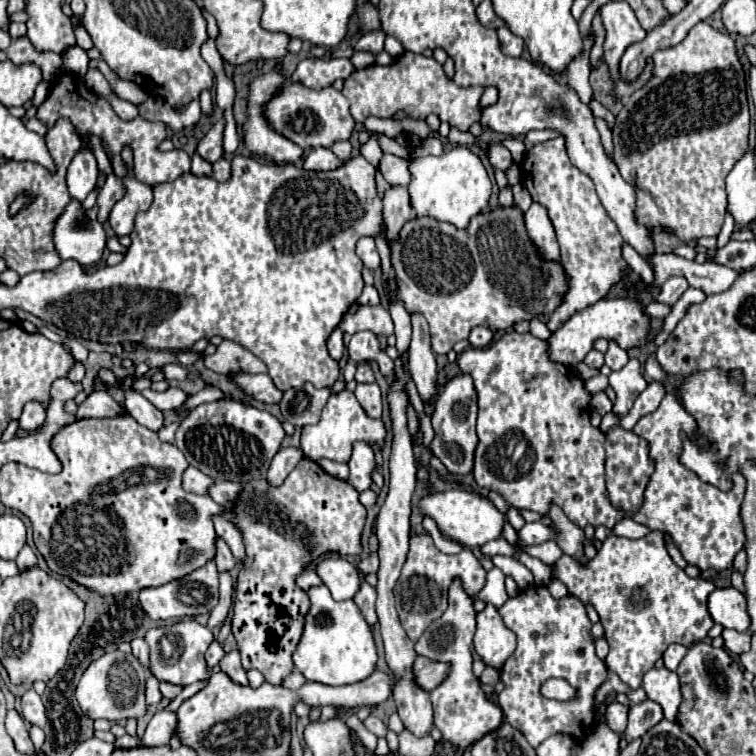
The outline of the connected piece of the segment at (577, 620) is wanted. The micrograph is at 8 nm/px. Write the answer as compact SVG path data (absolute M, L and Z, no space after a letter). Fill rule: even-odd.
M531 586L527 590L519 592L515 598L509 598L499 608L499 614L503 618L503 624L509 630L513 630L517 636L517 648L515 648L513 656L509 658L509 662L505 662L505 666L501 670L501 680L505 682L505 690L499 694L499 706L503 710L503 720L509 722L513 728L517 728L533 748L537 748L545 738L559 734L559 732L569 734L569 736L577 738L579 742L583 742L591 734L593 726L597 724L595 714L593 714L595 690L607 680L607 666L595 654L595 638L591 634L593 624L587 616L583 602L573 598L573 596L565 596L561 600L555 600L545 586ZM549 678L567 680L575 688L575 696L567 702L549 700L549 698L541 696L539 688Z

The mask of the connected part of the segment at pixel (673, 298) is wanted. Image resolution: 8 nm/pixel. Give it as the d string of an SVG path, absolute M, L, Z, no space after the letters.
M671 276L665 280L665 284L661 286L661 294L657 296L659 302L665 302L665 304L675 304L681 294L687 290L687 280L683 276Z

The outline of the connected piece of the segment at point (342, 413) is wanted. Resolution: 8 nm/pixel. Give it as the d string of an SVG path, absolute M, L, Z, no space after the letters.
M349 390L331 394L319 424L315 426L303 426L301 430L301 450L307 458L311 460L321 460L321 458L329 458L335 462L349 462L351 458L351 450L355 442L367 442L373 450L381 450L385 444L385 424L381 418L371 418L365 414L365 410L361 408L361 404L357 402L355 394Z

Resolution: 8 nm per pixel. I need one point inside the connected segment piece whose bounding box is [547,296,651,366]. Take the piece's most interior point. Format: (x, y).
(624, 320)

